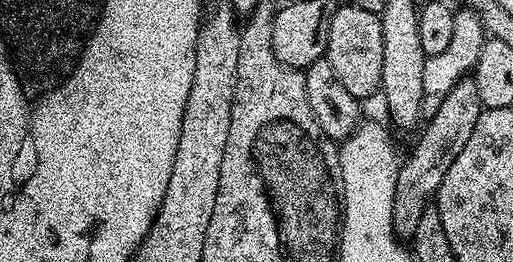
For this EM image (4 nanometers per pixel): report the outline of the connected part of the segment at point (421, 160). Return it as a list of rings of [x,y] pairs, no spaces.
[[[468,76],[459,78],[457,84],[453,84],[449,96],[441,100],[441,108],[437,108],[437,112],[426,119],[427,127],[420,132],[411,155],[402,159],[397,172],[397,188],[393,194],[393,224],[400,239],[410,240],[413,232],[417,232],[421,212],[432,205],[441,188],[441,180],[445,180],[445,172],[449,172],[453,160],[457,160],[461,148],[465,148],[465,143],[473,132],[473,124],[477,124],[484,109],[475,79]]]

